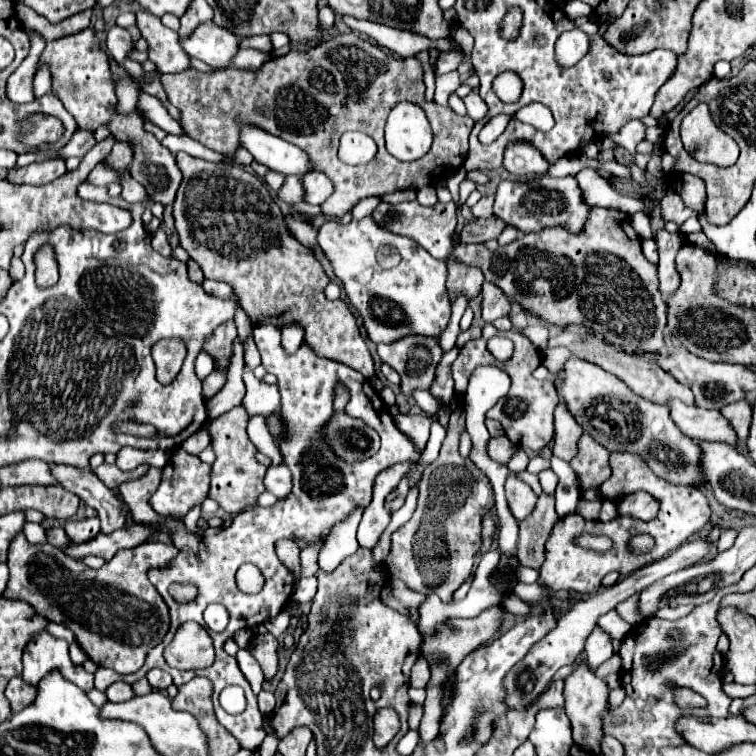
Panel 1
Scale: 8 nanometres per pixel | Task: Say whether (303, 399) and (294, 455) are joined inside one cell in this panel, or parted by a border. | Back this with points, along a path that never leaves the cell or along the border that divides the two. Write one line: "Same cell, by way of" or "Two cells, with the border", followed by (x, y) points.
Same cell, by way of (299, 427)

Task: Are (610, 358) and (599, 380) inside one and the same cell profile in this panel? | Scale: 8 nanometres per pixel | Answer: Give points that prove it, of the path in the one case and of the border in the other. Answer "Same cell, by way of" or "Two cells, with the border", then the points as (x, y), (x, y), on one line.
Two cells, with the border (572, 356), (598, 365), (601, 369), (621, 379), (633, 393), (640, 395), (643, 399), (651, 400)

